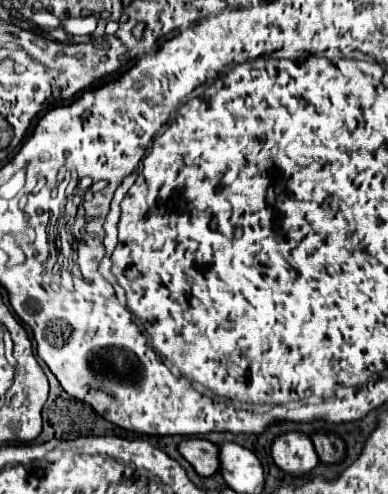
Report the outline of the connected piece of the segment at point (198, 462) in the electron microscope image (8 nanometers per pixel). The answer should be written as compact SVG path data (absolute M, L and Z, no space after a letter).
M186 439L180 443L180 453L202 477L212 477L220 469L220 449L206 439Z

